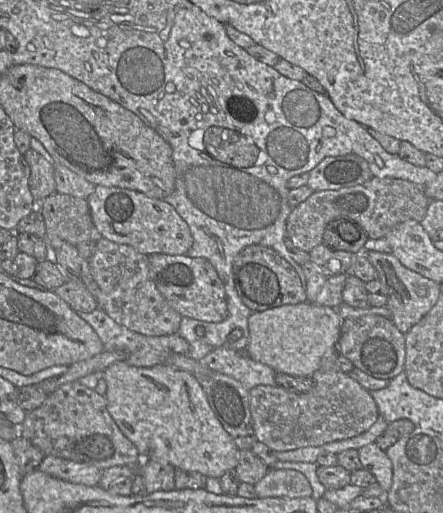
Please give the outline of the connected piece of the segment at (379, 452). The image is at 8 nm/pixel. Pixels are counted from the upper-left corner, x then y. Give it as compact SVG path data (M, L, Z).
M373 442L358 449L358 453L362 467L376 477L385 493L388 492L393 482L393 465L386 451Z

